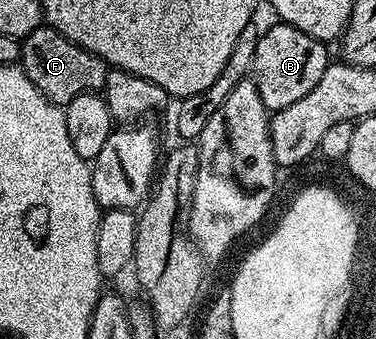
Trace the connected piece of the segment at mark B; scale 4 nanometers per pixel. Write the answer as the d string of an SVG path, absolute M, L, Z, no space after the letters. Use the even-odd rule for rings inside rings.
M281 22L259 35L252 79L260 90L260 102L264 102L267 113L273 114L284 110L284 106L292 106L292 102L304 98L304 94L320 82L320 74L324 74L328 63L326 48L323 41L304 34L304 30L296 30L296 26Z

